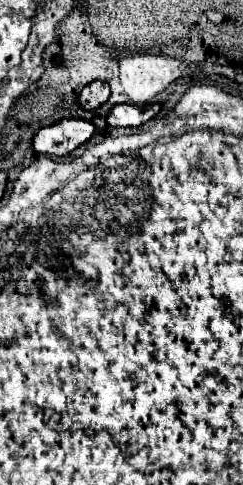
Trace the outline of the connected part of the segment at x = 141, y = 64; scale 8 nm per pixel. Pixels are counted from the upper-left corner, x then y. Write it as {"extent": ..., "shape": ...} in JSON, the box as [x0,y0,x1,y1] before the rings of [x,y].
{"extent":[120,54,180,104],"shape":[[[136,54],[120,62],[120,82],[126,96],[136,104],[150,102],[180,76],[180,60],[168,56]]]}

